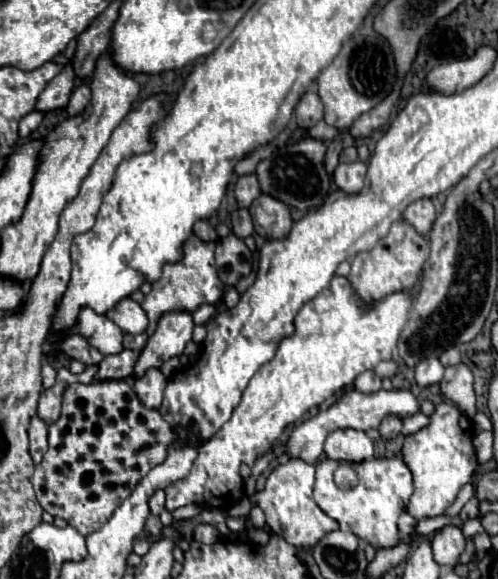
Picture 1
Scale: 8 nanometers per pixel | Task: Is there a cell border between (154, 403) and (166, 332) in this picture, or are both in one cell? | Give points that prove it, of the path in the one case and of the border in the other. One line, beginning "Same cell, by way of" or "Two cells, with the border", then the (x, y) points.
Two cells, with the border (132, 380), (141, 378), (142, 376), (144, 376), (144, 374), (146, 374), (148, 370), (160, 369)

